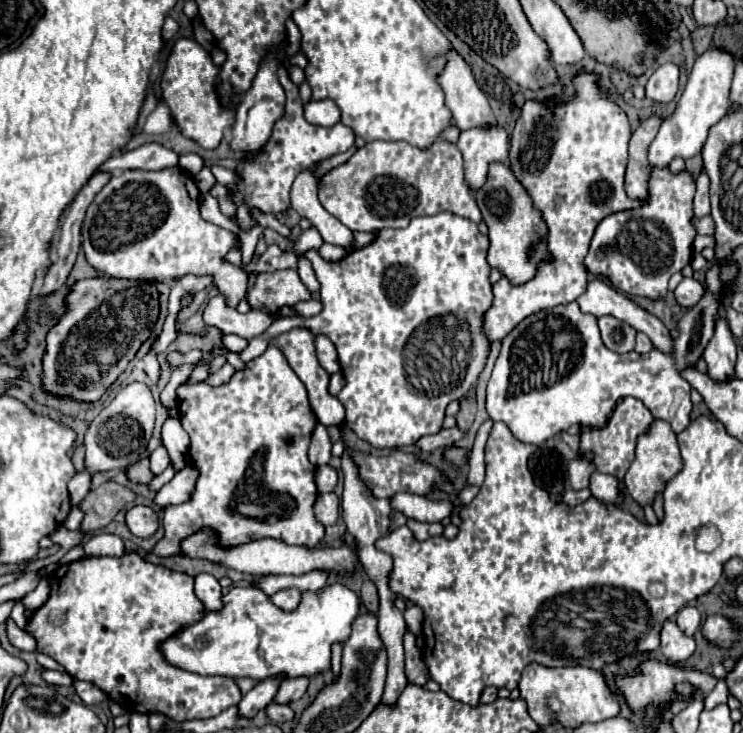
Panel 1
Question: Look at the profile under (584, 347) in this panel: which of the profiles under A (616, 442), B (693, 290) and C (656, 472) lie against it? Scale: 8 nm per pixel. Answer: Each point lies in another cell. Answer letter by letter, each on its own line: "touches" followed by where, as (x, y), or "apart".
A: touches (614, 408)
B: touches (699, 299)
C: touches (667, 423)

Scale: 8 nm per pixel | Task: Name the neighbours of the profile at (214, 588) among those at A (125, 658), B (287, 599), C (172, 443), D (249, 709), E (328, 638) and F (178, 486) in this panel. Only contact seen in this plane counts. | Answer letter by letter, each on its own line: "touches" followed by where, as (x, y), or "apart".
A: touches (197, 596)
B: apart
C: apart
D: apart
E: touches (221, 605)
F: apart

